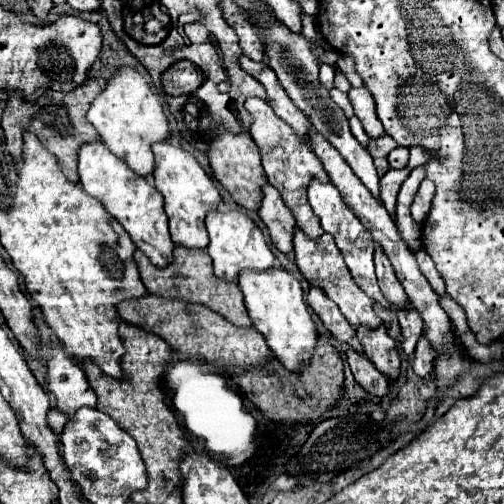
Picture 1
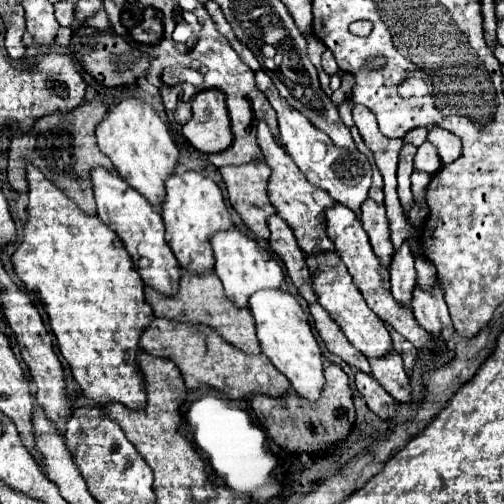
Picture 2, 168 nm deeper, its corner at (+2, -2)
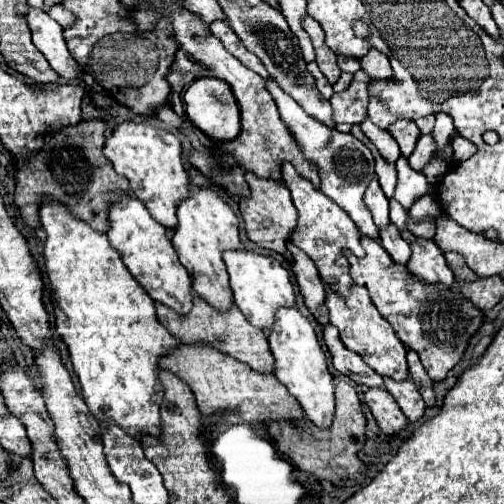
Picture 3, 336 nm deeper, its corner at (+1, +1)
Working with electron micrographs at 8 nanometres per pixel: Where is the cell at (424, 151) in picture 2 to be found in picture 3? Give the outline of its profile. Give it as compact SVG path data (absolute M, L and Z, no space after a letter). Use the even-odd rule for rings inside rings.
M437 113L435 115L434 131L432 131L436 143L436 152L445 149L450 135L454 132L455 128L454 123L452 123L452 117L446 115L446 113Z

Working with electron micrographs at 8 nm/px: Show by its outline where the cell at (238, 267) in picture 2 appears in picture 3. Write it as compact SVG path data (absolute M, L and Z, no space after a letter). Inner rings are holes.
M226 251L224 263L228 267L230 287L234 291L236 305L254 327L264 329L264 331L272 329L276 309L296 305L296 295L294 295L294 287L290 283L288 271L272 257L256 255L250 251Z

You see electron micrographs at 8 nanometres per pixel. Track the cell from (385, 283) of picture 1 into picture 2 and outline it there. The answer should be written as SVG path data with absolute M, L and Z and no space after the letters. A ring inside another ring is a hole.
M367 198L361 206L361 222L363 222L365 232L369 234L375 256L385 268L389 268L391 256L395 250L389 240L389 224L385 218L385 208L381 204L375 204L371 198Z

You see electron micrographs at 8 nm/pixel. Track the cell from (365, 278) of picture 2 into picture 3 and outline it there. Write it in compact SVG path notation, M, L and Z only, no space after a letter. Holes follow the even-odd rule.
M362 237L362 247L366 249L366 257L362 259L346 251L354 283L368 289L370 299L380 315L394 327L400 341L418 353L430 379L444 381L448 371L462 361L470 337L478 333L484 321L484 311L474 307L470 299L462 297L456 285L450 289L442 289L442 285L422 285L422 281L410 277L408 267L394 265L378 241Z

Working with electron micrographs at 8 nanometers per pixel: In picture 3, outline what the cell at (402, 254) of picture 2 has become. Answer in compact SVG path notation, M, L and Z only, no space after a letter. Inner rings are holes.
M394 223L386 225L386 229L380 231L380 241L382 241L382 247L390 253L390 257L396 263L402 263L402 265L408 263L408 259L410 259L410 245L408 245L408 241L402 239L402 235L396 229Z

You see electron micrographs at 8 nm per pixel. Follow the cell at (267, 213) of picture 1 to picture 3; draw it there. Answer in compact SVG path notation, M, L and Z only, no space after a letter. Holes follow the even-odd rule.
M288 243L288 251L294 255L292 271L296 275L296 283L300 287L300 293L304 297L306 307L314 315L314 319L320 325L328 325L328 309L326 309L326 287L318 275L318 269L314 261L310 261L308 255L304 255L294 243Z

